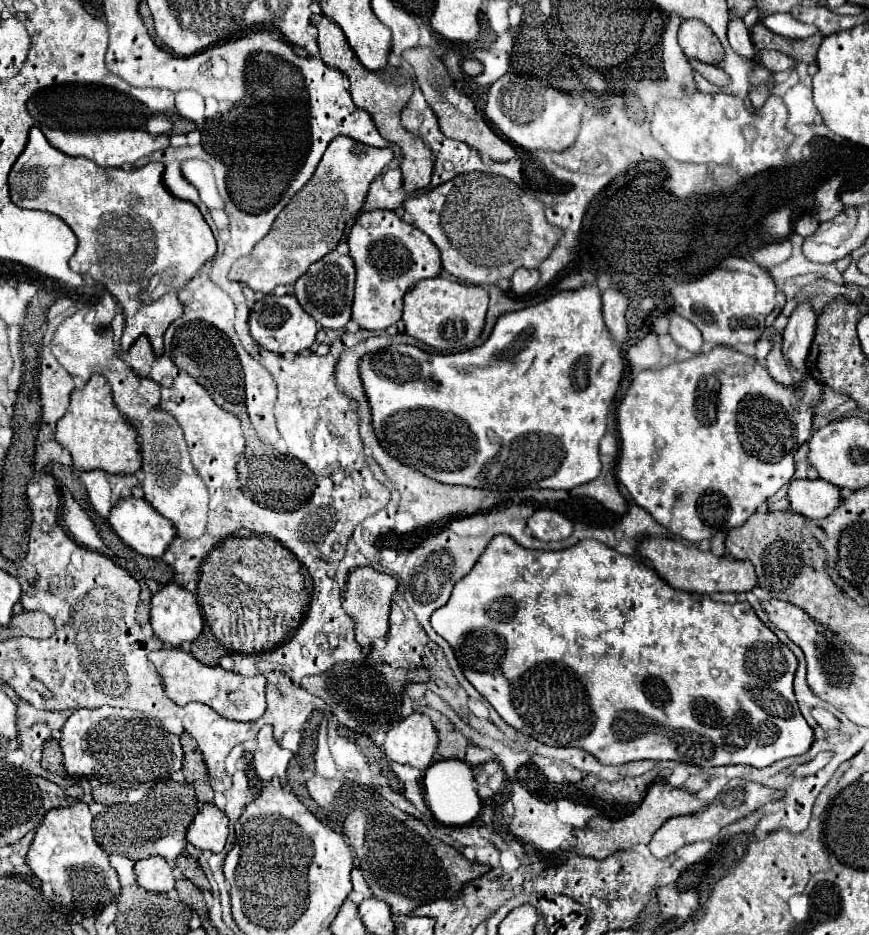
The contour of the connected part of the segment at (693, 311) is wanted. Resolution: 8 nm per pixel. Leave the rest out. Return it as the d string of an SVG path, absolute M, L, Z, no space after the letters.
M741 256L725 258L717 268L699 280L677 284L671 294L675 314L695 324L705 342L721 346L753 344L765 328L773 326L785 306L785 294L775 286L769 272L753 260Z

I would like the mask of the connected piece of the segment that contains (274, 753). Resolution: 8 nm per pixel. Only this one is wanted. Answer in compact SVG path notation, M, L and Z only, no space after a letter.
M263 726L259 736L257 736L257 750L255 750L255 772L261 780L271 780L271 778L279 778L281 782L285 782L285 772L287 772L287 764L293 758L293 754L285 748L281 748L275 738L273 738L273 728L271 726Z

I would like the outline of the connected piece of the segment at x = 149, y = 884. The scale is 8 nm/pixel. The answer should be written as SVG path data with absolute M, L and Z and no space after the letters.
M153 856L135 862L135 872L139 876L139 886L151 892L169 892L175 886L173 866L165 858Z

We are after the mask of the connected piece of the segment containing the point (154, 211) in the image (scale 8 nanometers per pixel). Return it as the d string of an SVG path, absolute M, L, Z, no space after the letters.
M35 126L29 132L29 142L23 154L17 158L9 172L9 192L11 200L19 208L43 210L59 216L75 232L79 246L69 268L77 274L93 278L97 284L103 284L111 296L123 306L125 312L125 330L121 338L123 350L139 338L147 336L157 356L163 354L163 334L167 326L183 314L179 302L181 288L201 270L201 266L215 256L215 238L199 208L191 202L173 198L161 180L163 164L149 162L143 168L123 170L123 168L101 168L89 158L73 158L53 148L43 132Z

